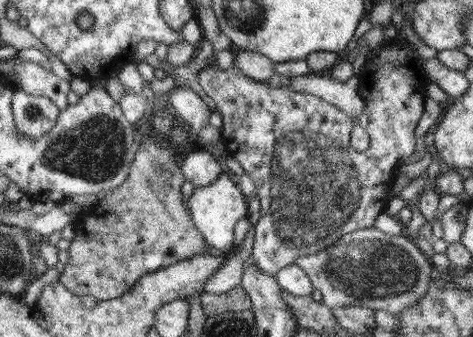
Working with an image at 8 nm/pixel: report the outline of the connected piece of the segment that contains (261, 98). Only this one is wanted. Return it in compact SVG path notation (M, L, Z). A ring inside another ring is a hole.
M401 39L394 40L394 42L388 42L386 46L378 47L376 51L373 51L372 57L367 58L365 61L364 69L361 71L360 75L358 75L358 79L360 79L360 86L358 86L358 92L360 94L360 97L362 98L362 101L364 102L364 109L362 110L362 113L360 115L357 115L357 117L353 117L353 115L347 115L347 113L344 113L343 111L340 111L336 106L333 106L331 103L328 103L327 101L324 101L323 99L320 99L319 97L316 97L312 94L303 94L302 92L296 92L296 91L290 91L288 88L284 87L272 87L270 85L266 85L264 82L260 81L254 81L254 79L250 79L250 77L246 77L246 75L242 75L240 71L238 71L238 67L232 67L232 69L220 69L218 66L214 65L206 69L202 69L198 73L198 85L206 91L206 95L216 103L217 111L222 115L223 119L223 127L221 131L221 141L224 143L225 150L227 151L227 154L231 154L238 163L240 163L240 167L244 169L244 173L248 175L254 182L254 185L256 186L257 196L260 200L260 218L258 220L258 223L254 226L255 229L255 236L254 236L254 244L252 249L251 258L253 259L253 262L255 263L255 266L260 269L261 272L267 273L268 275L274 276L277 274L277 271L280 271L280 268L286 267L287 265L294 264L295 259L298 256L305 256L310 255L313 253L316 253L320 250L325 250L325 247L328 247L329 245L332 245L333 243L336 243L337 239L340 239L341 235L349 234L353 231L358 231L367 227L373 227L375 224L375 219L380 214L384 213L384 209L389 202L389 193L390 191L394 191L393 194L391 194L391 197L395 194L395 190L393 188L394 181L396 179L396 176L393 174L393 170L400 165L399 161L401 159L406 159L409 156L413 155L415 153L416 149L416 138L414 136L414 129L416 129L416 125L418 125L418 121L420 121L420 117L422 117L422 113L424 113L424 101L426 100L426 96L424 94L425 87L428 83L430 83L430 80L426 78L426 72L424 72L424 59L422 59L415 51L412 50L412 48ZM354 123L358 123L358 125L361 125L366 131L368 132L368 135L370 136L370 145L368 147L367 151L356 151L354 147L350 146L350 133L352 133L352 127L354 127Z

